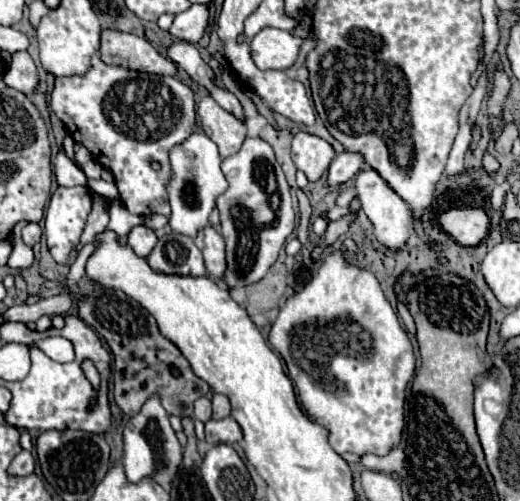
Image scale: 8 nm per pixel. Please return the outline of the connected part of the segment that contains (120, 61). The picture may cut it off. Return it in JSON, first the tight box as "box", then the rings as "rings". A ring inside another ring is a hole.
{"box":[101,29,177,75],"rings":[[[105,29],[101,33],[101,59],[111,65],[121,65],[127,69],[157,73],[157,75],[177,75],[177,65],[155,51],[155,47],[137,35]]]}

